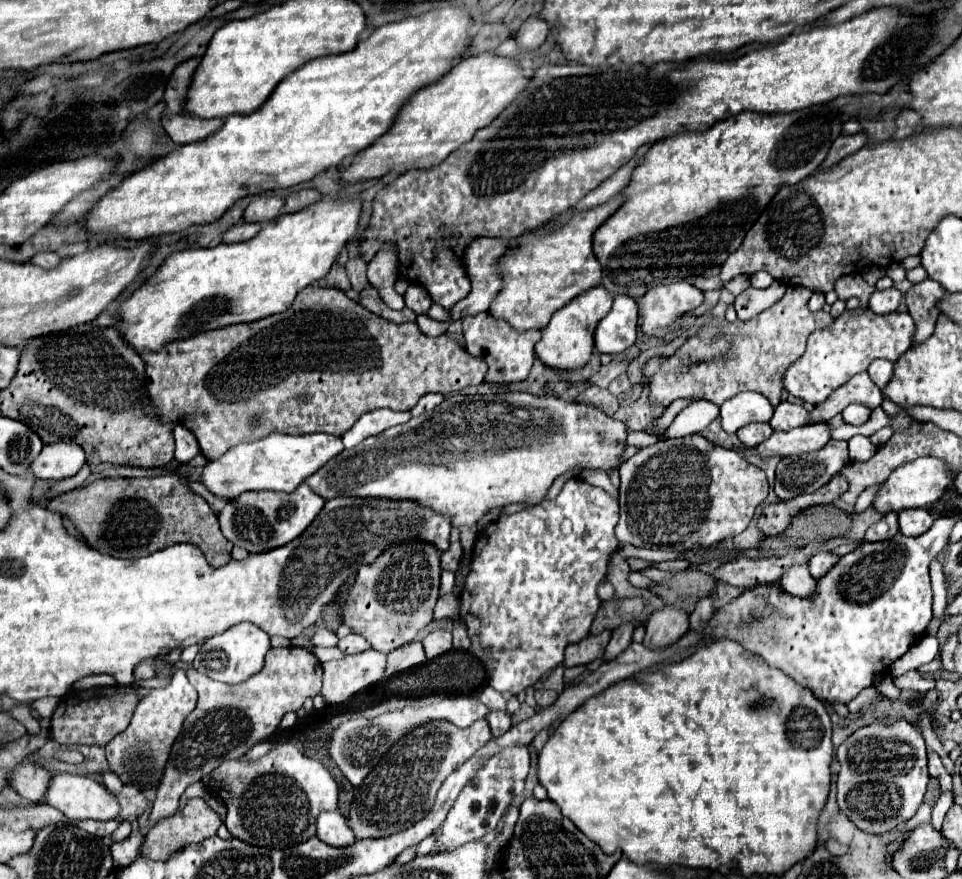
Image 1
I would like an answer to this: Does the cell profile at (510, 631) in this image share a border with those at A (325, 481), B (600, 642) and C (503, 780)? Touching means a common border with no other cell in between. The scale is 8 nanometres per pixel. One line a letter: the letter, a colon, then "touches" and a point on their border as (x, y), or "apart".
A: touches (538, 504)
B: touches (571, 644)
C: apart

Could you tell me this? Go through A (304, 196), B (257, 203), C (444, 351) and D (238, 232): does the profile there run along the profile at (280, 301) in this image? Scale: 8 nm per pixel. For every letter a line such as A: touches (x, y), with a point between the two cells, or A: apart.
A: touches (302, 208)
B: touches (273, 219)
C: touches (231, 324)
D: touches (243, 240)

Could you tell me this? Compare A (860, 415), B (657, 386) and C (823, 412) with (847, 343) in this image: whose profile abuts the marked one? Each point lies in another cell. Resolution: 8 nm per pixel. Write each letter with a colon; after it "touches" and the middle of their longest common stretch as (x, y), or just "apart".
A: apart
B: touches (804, 351)
C: touches (837, 388)

